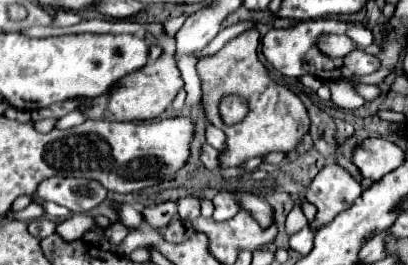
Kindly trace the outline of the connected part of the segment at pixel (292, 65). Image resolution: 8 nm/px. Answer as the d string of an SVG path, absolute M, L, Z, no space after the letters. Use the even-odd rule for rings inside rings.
M325 17L325 19L301 21L293 29L269 29L269 33L261 39L261 51L265 53L265 59L269 61L269 65L285 77L303 77L303 75L311 73L321 81L343 81L343 79L353 81L355 77L371 75L373 71L377 71L377 67L381 67L381 61L375 55L363 53L363 49L371 43L375 43L375 35L369 27L357 25L351 21L345 23L345 21L339 21L333 17ZM323 33L343 33L343 35L351 37L359 49L353 51L351 55L347 55L345 59L329 59L329 57L321 55L315 47L317 37Z

